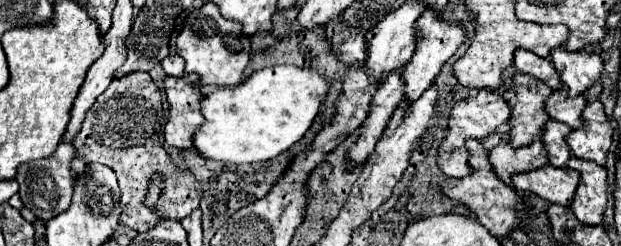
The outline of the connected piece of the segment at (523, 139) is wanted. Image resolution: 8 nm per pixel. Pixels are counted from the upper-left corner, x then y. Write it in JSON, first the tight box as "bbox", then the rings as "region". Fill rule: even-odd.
{"bbox":[512,74,552,146],"region":[[[516,74],[514,76],[514,90],[518,104],[512,106],[512,146],[528,146],[536,140],[540,140],[544,126],[550,118],[546,112],[546,100],[552,96],[552,88],[548,88],[544,82],[536,82],[536,78],[530,78],[530,74]]]}

